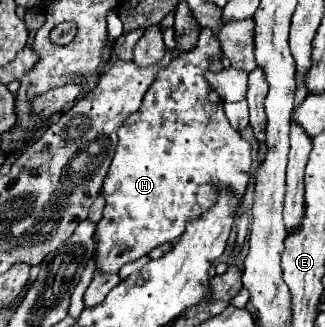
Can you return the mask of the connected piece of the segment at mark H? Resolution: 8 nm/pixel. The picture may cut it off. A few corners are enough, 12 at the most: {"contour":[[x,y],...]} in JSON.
{"contour":[[221,44],[157,72],[119,128],[97,270],[175,242],[245,194],[251,146],[203,76]]}

